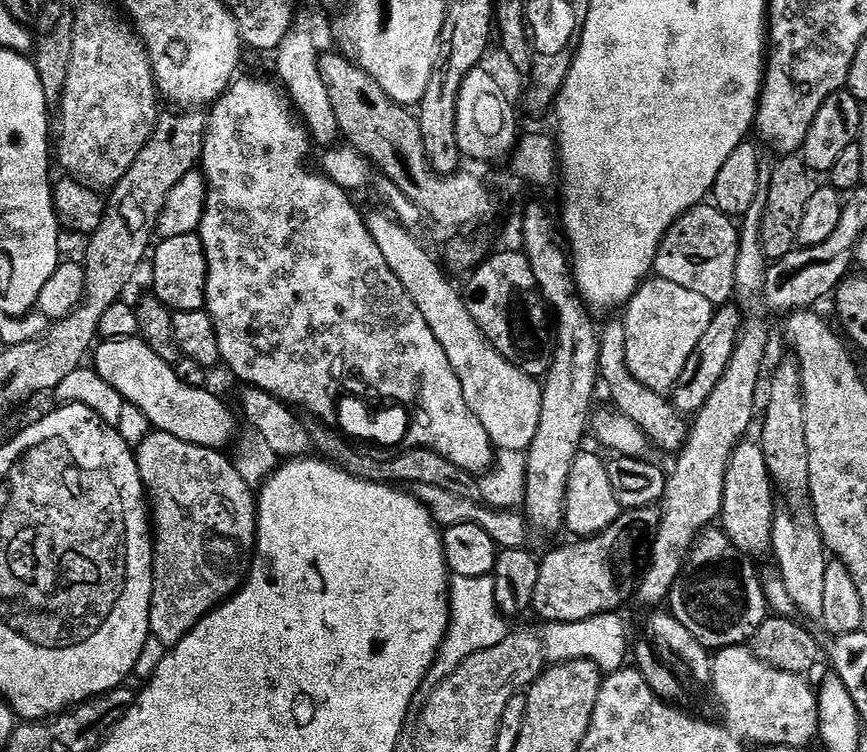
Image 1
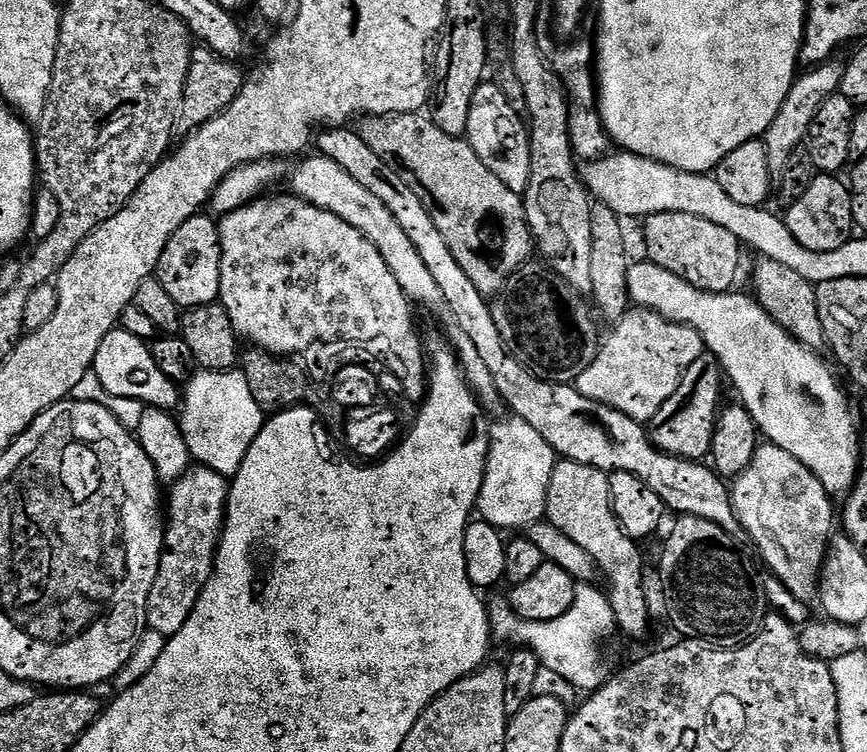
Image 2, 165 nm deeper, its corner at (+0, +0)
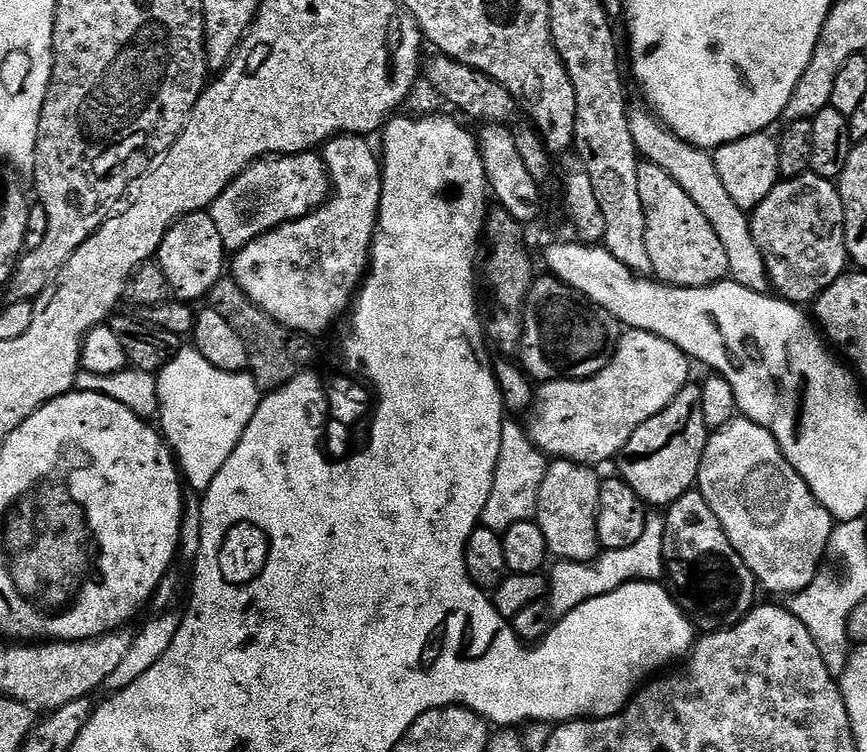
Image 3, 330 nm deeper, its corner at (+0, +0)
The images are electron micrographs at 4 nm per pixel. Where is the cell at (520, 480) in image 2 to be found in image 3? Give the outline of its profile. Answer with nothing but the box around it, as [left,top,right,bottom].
[481,420,547,534]

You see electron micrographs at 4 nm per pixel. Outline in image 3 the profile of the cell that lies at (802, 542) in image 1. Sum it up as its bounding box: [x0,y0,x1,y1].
[696,418,834,596]

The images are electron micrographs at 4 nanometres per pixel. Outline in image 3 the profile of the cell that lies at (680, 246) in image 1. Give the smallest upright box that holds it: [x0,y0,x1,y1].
[638,162,728,288]

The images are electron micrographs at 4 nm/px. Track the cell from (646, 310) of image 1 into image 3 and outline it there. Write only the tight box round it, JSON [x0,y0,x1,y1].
[526,328,690,466]

